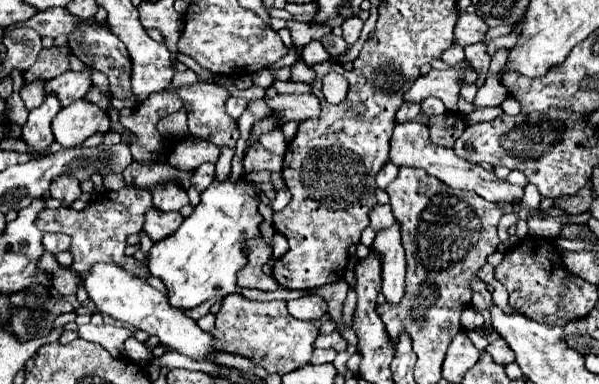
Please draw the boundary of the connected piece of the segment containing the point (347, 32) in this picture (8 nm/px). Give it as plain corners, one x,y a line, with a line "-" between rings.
350,17
350,19
346,19
344,23
342,23
342,39
346,41
346,45
348,47
352,47
352,43
356,43
356,39
360,37
360,29
362,29
362,19
358,19
358,17

